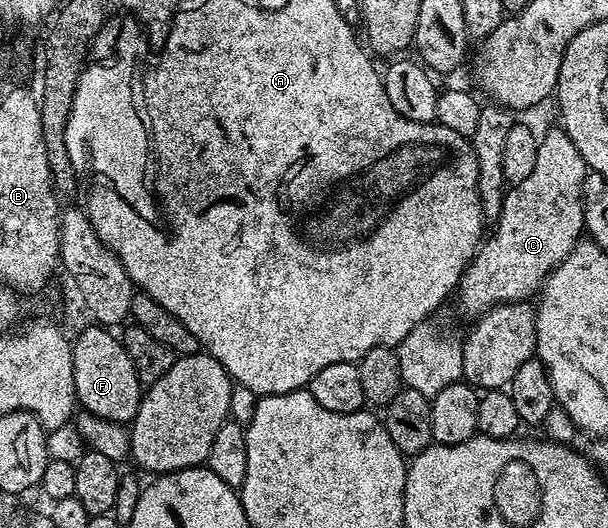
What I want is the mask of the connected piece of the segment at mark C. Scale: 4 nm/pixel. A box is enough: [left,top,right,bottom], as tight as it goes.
[456,127,588,319]

